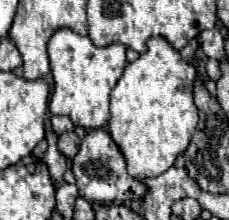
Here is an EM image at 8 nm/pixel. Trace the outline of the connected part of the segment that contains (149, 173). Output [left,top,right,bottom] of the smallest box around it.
[108,37,198,179]

